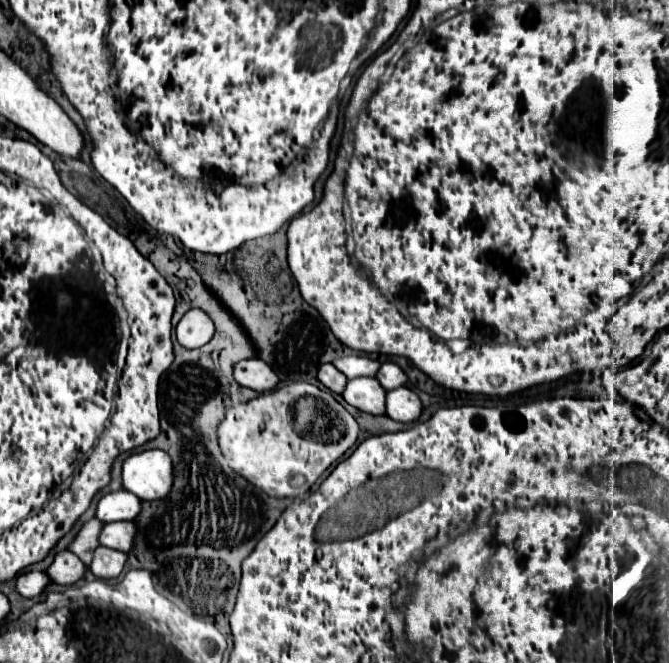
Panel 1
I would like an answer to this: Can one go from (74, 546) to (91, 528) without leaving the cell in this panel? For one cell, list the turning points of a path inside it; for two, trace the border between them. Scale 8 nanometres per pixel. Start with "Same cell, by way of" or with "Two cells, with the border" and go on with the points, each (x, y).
Same cell, by way of (86, 540)

